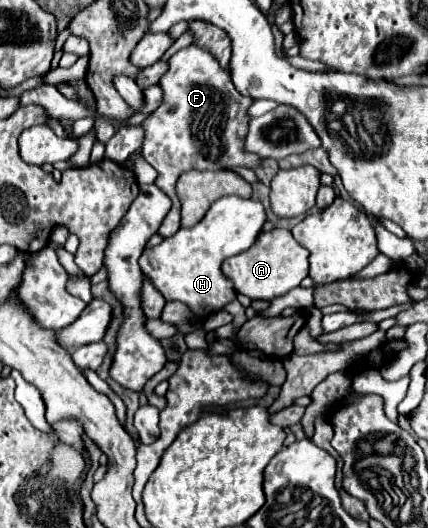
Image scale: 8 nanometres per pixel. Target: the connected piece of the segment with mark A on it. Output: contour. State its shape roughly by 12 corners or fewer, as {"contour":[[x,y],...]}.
{"contour":[[289,230],[261,232],[223,262],[239,294],[273,300],[301,284],[309,252]]}

